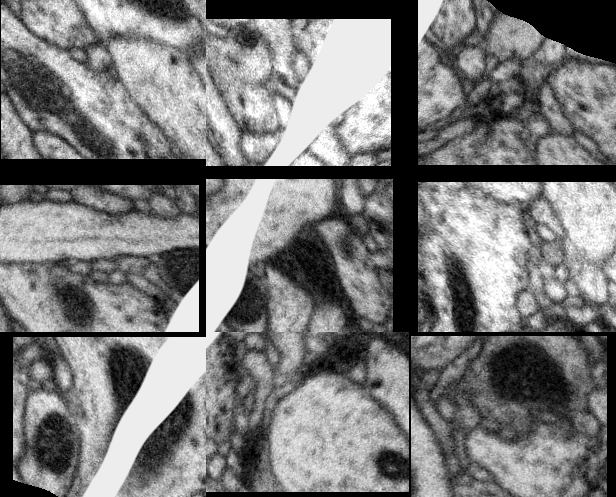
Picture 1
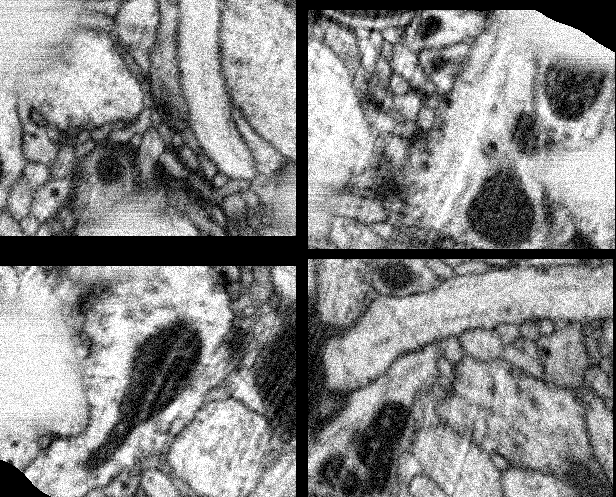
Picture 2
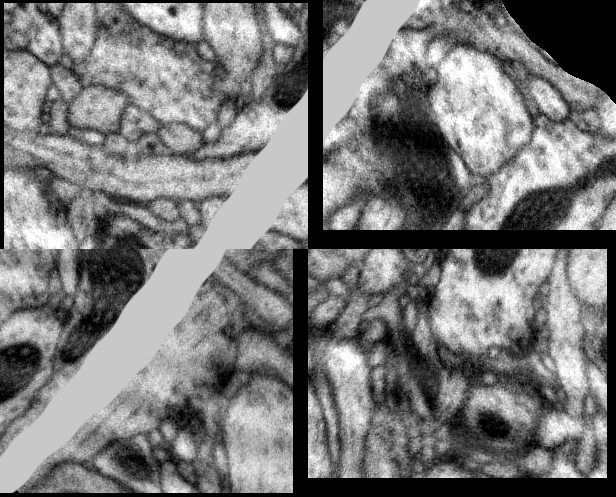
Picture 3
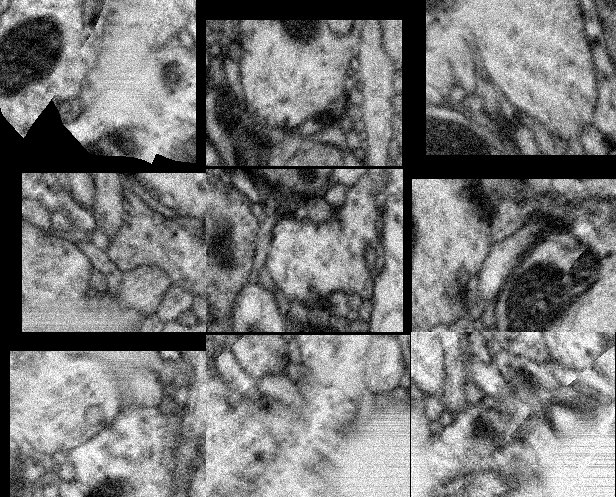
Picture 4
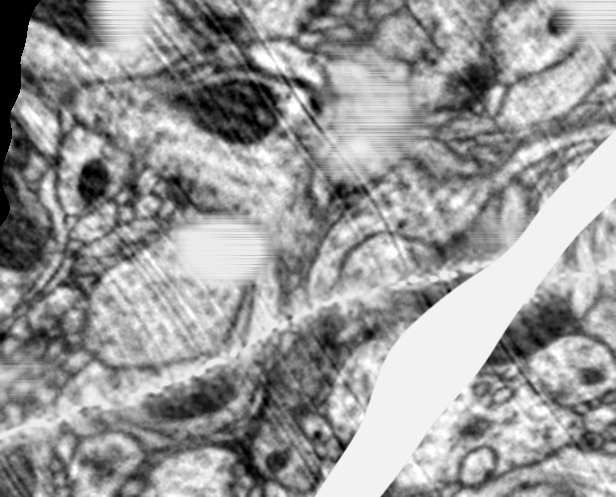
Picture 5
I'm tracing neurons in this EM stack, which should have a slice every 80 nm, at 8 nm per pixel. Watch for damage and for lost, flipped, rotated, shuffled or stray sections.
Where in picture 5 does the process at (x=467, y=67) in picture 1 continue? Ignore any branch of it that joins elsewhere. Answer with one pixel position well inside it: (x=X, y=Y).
(x=598, y=418)

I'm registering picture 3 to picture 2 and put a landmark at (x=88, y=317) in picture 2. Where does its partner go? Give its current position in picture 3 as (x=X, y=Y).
(x=529, y=322)

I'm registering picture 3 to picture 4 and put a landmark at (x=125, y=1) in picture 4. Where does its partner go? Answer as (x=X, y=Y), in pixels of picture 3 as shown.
(x=75, y=362)

